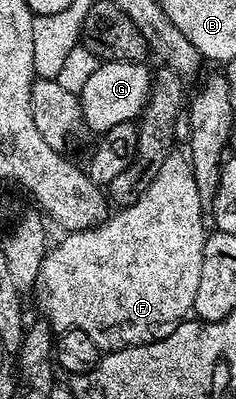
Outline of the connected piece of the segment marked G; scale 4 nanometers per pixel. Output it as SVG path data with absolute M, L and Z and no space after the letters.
M108 60L99 63L88 82L84 82L80 93L85 127L90 127L94 134L101 134L117 124L137 121L150 98L152 87L152 72L146 66L137 60Z

